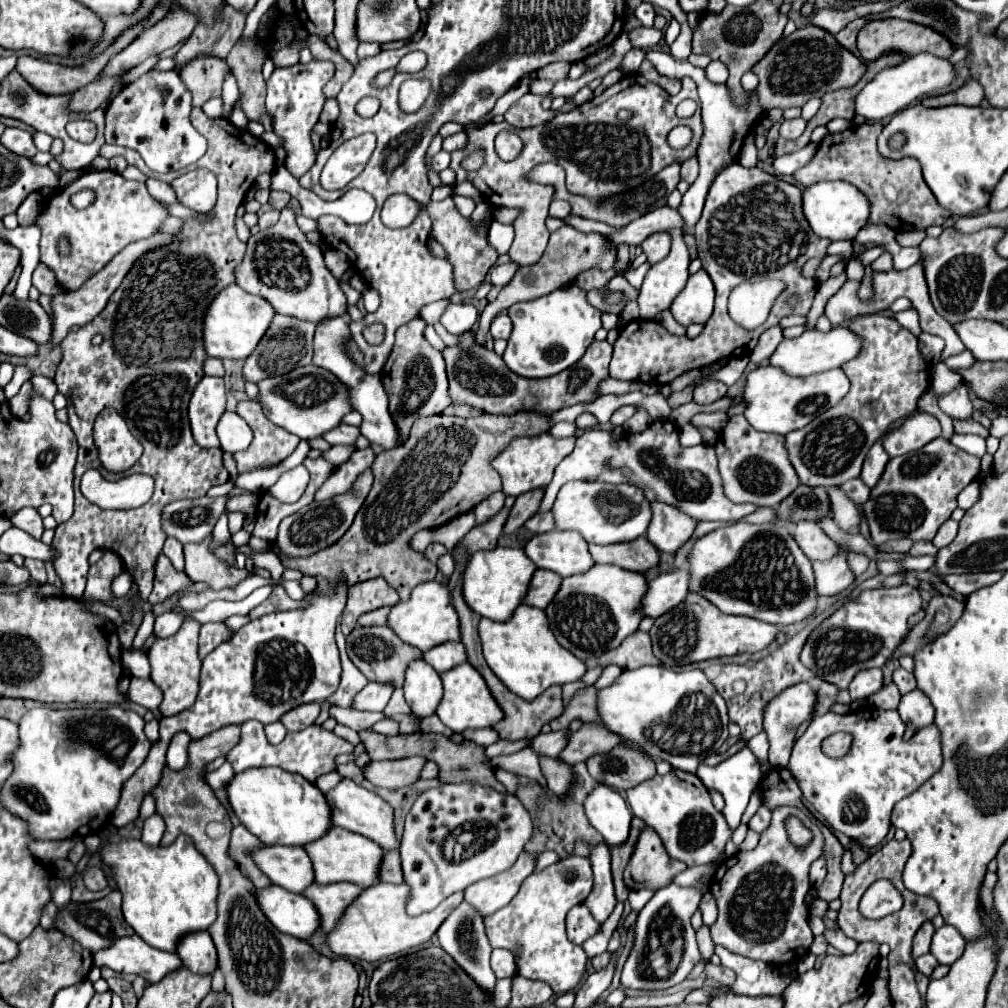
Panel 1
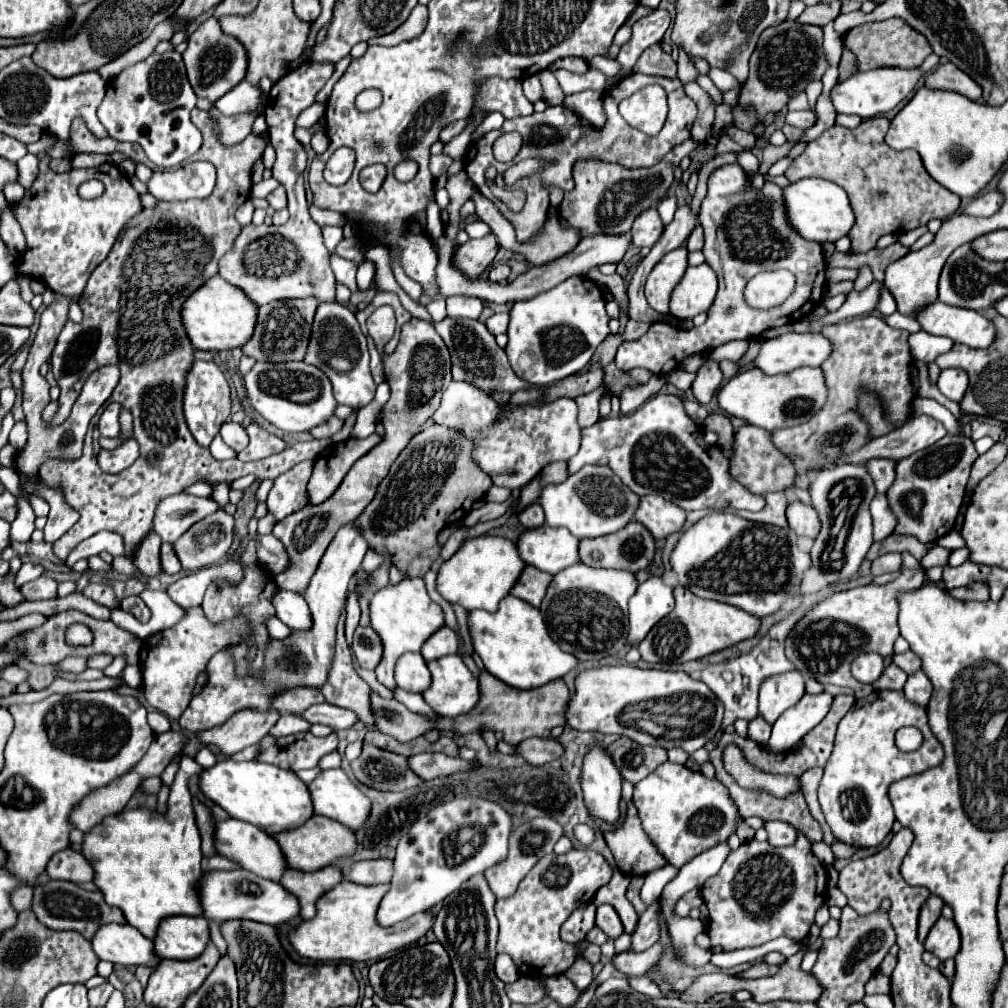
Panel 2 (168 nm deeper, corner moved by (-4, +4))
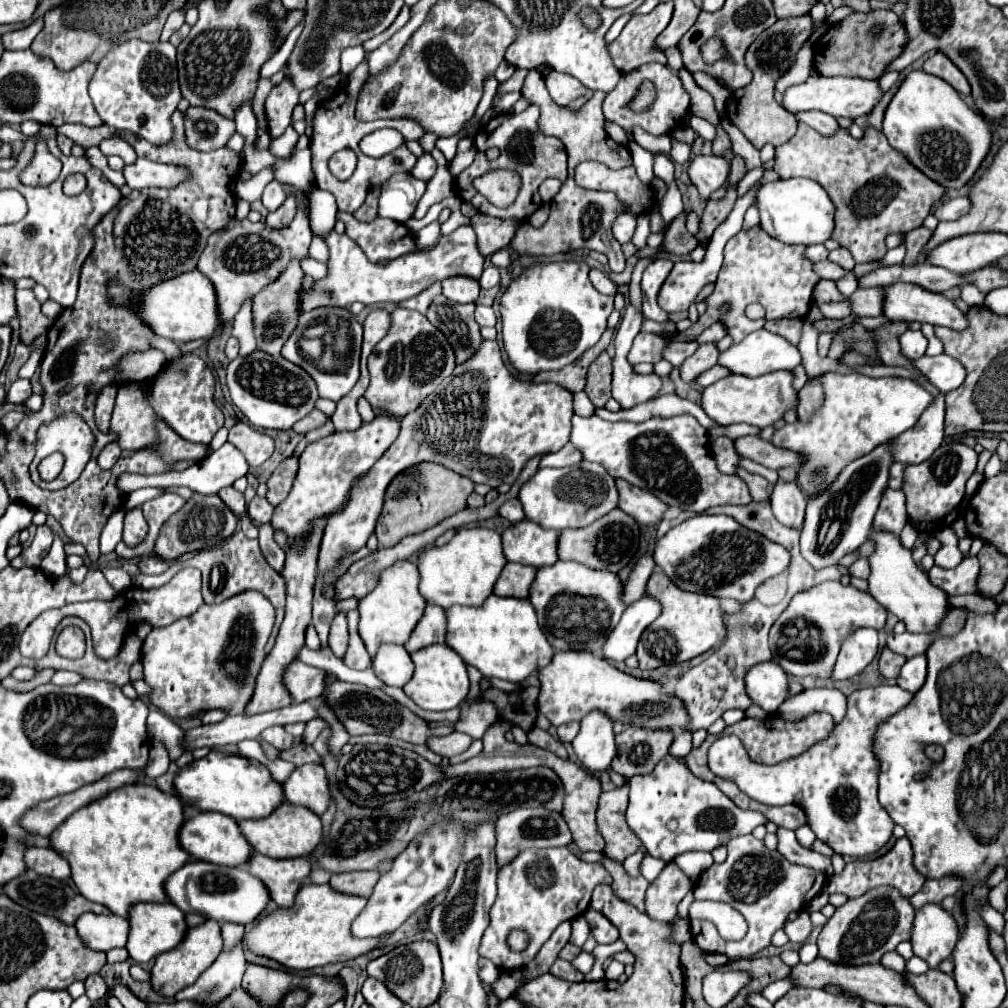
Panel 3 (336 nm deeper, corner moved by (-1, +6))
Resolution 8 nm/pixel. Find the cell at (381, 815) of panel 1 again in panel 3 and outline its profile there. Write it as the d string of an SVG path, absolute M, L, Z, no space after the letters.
M304 764L298 766L284 782L282 782L286 800L296 806L304 806L314 814L322 816L330 802L330 788L326 770L320 764Z

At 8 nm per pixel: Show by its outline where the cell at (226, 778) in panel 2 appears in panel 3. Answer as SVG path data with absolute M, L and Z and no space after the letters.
M216 750L200 760L192 760L186 768L182 768L174 778L174 790L182 802L188 802L202 812L210 810L230 814L234 820L264 818L266 814L272 814L274 808L286 802L282 794L282 784L270 778L266 766L244 756L224 754Z

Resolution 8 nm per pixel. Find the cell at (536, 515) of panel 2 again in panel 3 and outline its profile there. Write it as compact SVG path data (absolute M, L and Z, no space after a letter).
M514 498L514 500L506 500L506 502L500 506L498 514L500 514L502 518L510 520L512 524L514 524L514 522L520 522L520 520L526 518L526 516L524 516L524 510L522 510L522 504L520 504L516 498Z

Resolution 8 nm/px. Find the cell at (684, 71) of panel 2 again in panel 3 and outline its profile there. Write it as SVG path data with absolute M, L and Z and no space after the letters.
M682 68L678 74L680 74L680 80L682 80L682 84L684 84L686 92L688 92L688 94L690 94L690 98L692 98L690 108L692 108L694 116L708 120L712 126L718 126L718 124L722 122L722 114L720 114L720 112L716 112L712 96L710 96L706 90L702 90L702 88L698 88L698 86L694 84L692 74L690 74L688 70L684 70L684 68Z

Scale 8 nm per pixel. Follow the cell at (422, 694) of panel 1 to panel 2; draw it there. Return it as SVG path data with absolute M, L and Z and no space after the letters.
M403 654L395 668L395 680L397 680L397 686L407 692L415 692L415 694L425 692L425 688L429 688L431 684L431 676L423 656Z

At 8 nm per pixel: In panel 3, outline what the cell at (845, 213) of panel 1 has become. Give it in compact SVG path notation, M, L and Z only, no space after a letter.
M790 178L766 182L756 190L754 202L760 212L760 226L772 238L786 244L822 244L834 230L834 204L826 190L808 178Z

